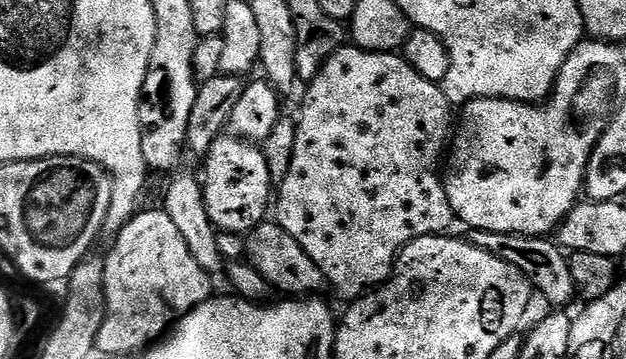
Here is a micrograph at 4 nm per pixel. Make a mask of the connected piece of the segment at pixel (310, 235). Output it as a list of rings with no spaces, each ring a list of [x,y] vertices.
[[[353,45],[340,46],[305,89],[307,91],[306,100],[302,103],[302,116],[297,116],[296,119],[298,124],[296,153],[292,153],[292,165],[288,168],[288,177],[284,177],[284,181],[276,191],[276,207],[278,203],[276,222],[285,231],[292,233],[296,241],[300,241],[300,249],[304,249],[308,257],[312,257],[316,269],[320,269],[323,280],[329,286],[331,283],[340,294],[354,297],[385,283],[398,256],[402,253],[402,248],[407,247],[413,239],[425,235],[441,235],[449,232],[451,230],[449,227],[456,223],[454,210],[446,196],[446,185],[440,174],[440,164],[443,162],[444,152],[452,135],[452,119],[450,123],[452,104],[446,99],[439,84],[428,81],[428,77],[420,74],[401,54],[365,51]]]

